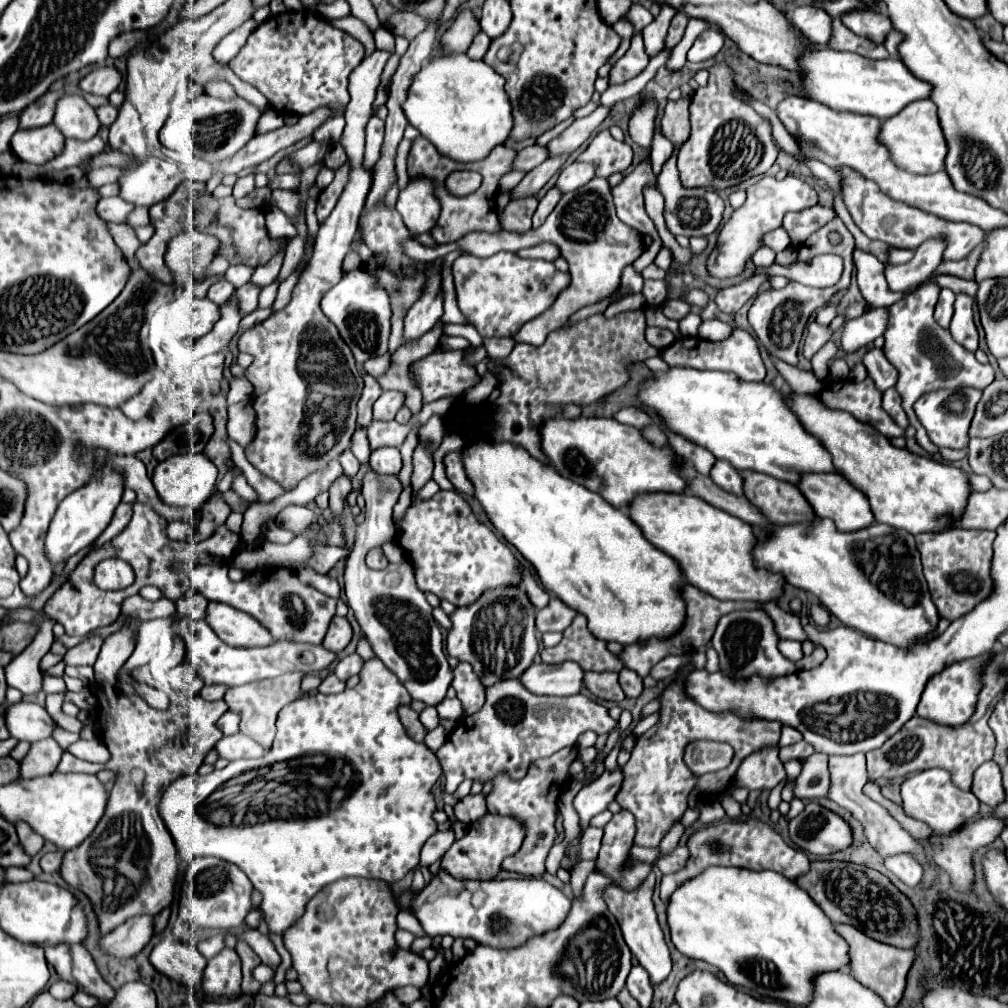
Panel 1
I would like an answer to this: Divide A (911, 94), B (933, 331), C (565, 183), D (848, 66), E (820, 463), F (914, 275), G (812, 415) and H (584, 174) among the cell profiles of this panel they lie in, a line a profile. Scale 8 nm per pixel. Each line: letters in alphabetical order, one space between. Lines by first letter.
A D
B
C H
E
F
G

